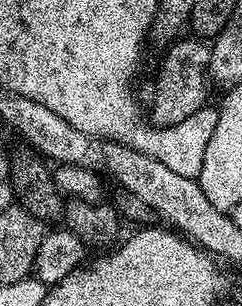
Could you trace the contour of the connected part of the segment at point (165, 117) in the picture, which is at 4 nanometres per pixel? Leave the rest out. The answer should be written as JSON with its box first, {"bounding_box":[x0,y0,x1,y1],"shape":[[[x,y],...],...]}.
{"bounding_box":[149,37,211,127],"shape":[[[180,37],[164,51],[167,52],[164,53],[163,60],[159,63],[159,72],[155,75],[155,92],[151,95],[151,111],[149,107],[150,122],[157,127],[177,125],[185,121],[185,117],[193,117],[193,113],[197,113],[209,103],[207,66],[211,56],[210,46],[198,37]]]}

